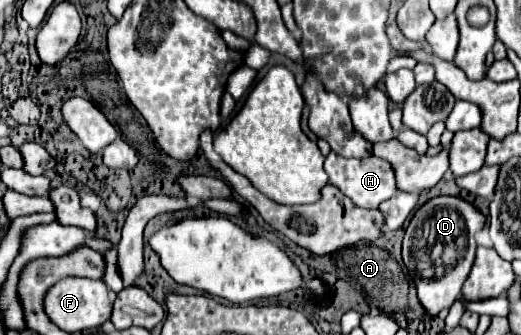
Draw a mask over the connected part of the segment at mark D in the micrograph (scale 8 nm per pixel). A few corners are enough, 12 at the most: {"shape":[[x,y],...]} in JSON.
{"shape":[[459,197],[417,209],[403,263],[425,313],[451,307],[485,217]]}

